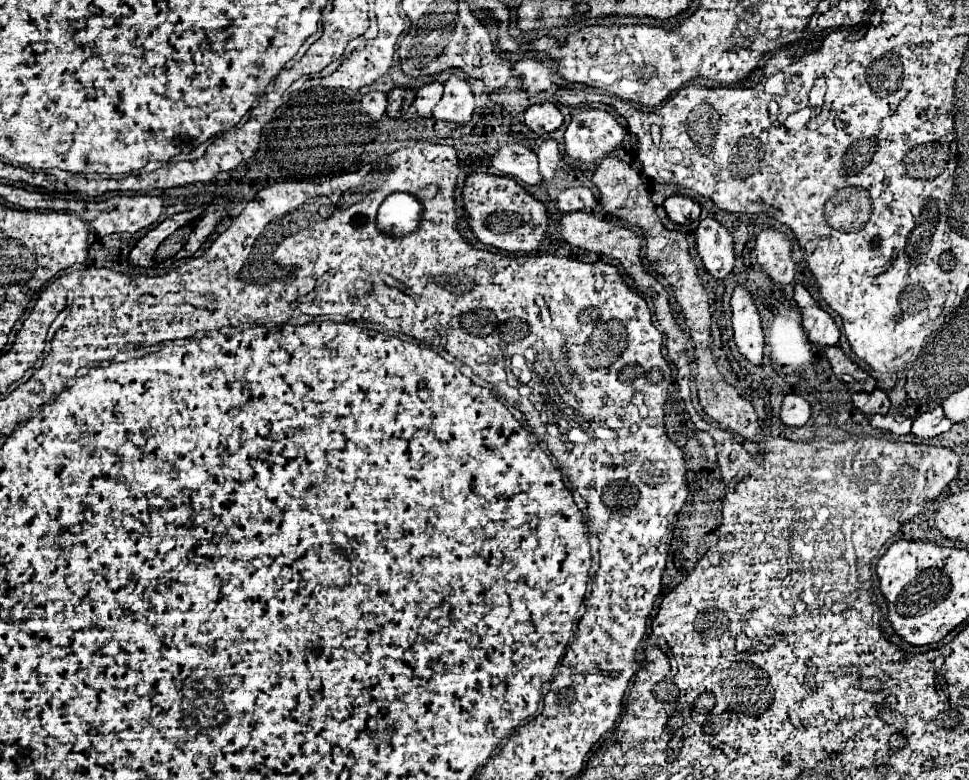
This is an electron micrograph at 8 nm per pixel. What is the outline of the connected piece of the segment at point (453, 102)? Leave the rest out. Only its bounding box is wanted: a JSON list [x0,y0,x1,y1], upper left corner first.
[434,77,474,123]

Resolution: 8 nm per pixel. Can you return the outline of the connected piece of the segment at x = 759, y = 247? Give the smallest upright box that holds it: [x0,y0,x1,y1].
[756,229,796,285]

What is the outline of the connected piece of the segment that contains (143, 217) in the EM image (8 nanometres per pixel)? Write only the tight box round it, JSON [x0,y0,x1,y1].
[82,195,162,235]

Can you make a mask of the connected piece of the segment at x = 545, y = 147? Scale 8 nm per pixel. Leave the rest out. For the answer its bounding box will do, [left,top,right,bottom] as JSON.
[538,139,564,180]

